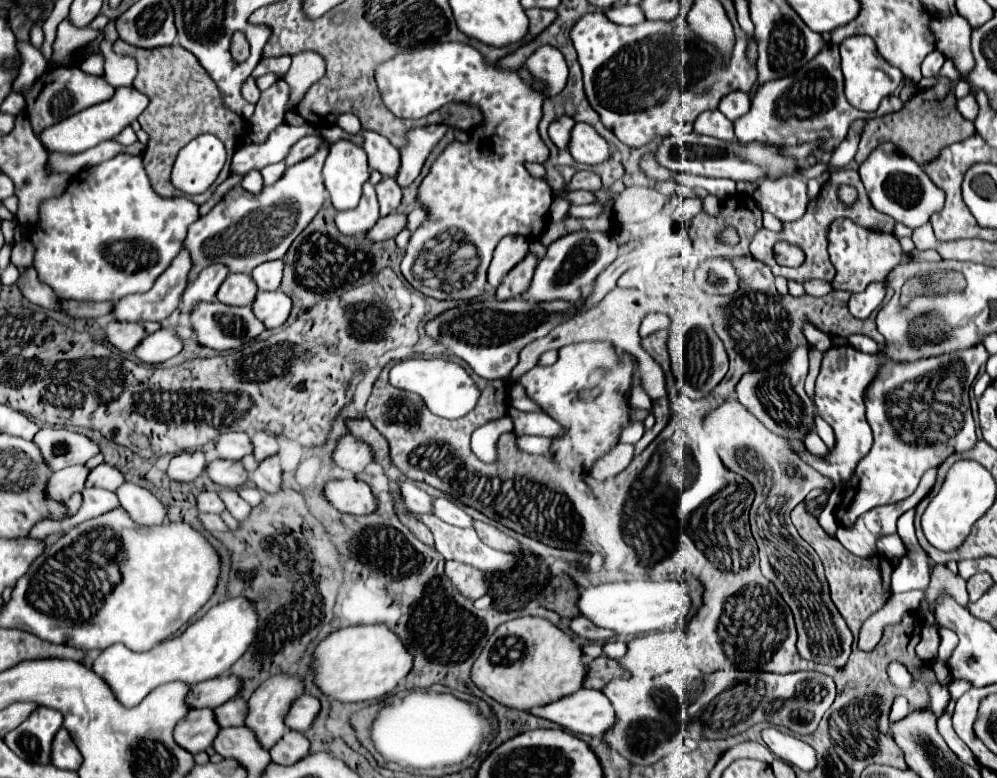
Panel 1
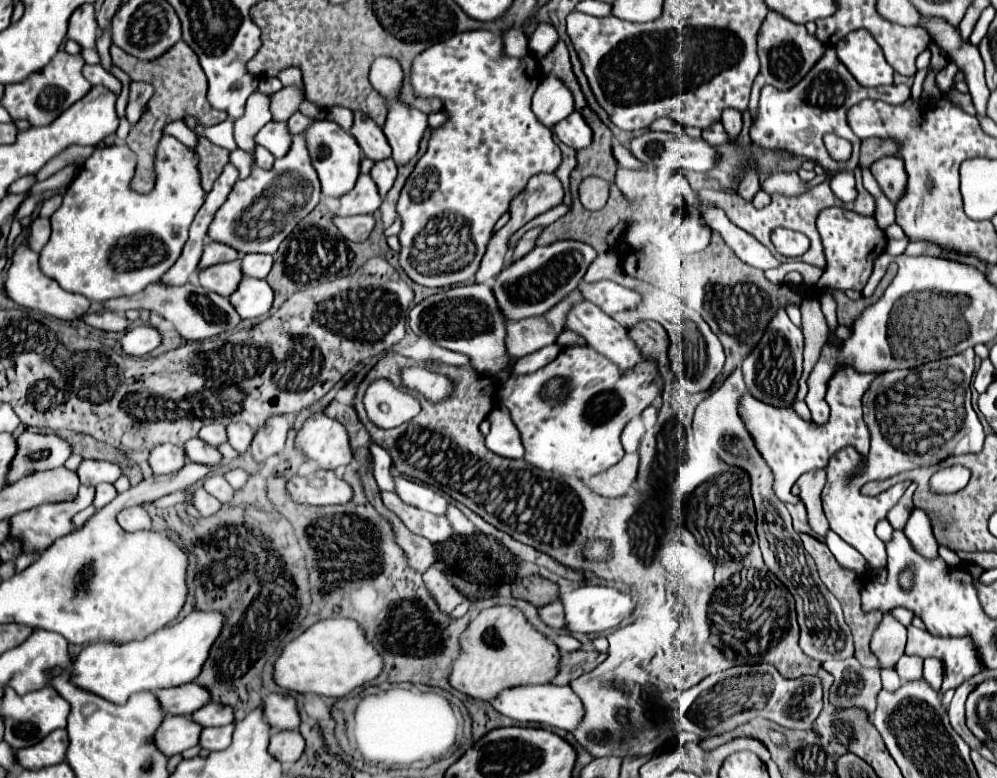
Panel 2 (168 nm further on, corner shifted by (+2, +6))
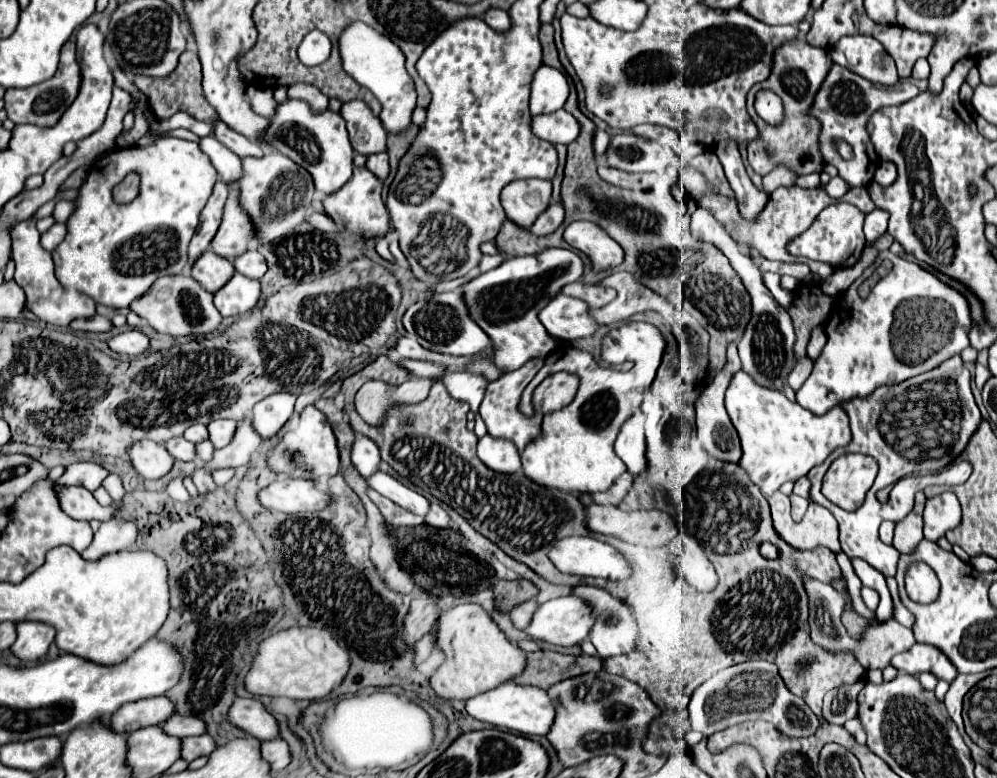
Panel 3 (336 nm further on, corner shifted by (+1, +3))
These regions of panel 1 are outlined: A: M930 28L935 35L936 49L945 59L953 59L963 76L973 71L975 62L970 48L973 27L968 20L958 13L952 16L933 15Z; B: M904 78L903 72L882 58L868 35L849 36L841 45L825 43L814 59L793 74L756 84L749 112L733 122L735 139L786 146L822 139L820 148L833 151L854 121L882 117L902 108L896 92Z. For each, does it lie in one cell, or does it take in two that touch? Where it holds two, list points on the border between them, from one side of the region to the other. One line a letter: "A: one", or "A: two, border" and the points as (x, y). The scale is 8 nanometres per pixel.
A: one
B: two, border (839, 45), (843, 93), (852, 105), (872, 111), (886, 95), (895, 94)

